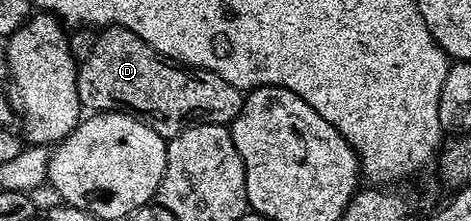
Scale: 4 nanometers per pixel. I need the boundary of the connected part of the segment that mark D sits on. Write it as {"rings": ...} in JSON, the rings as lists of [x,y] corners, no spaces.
{"rings":[[[105,27],[90,57],[79,64],[76,88],[85,112],[121,111],[140,119],[163,139],[173,139],[194,123],[231,124],[244,104],[241,88],[201,67],[186,67],[160,55],[125,27]]]}

